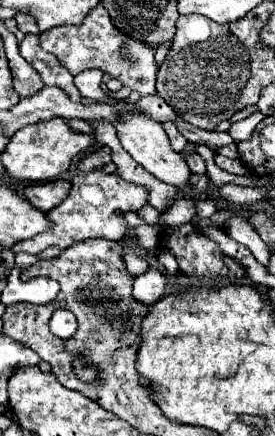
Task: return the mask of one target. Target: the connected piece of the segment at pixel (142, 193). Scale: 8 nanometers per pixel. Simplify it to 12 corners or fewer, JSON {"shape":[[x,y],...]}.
{"shape":[[102,169],[78,173],[48,211],[52,233],[20,243],[40,253],[90,237],[120,241],[124,213],[148,189]]}

